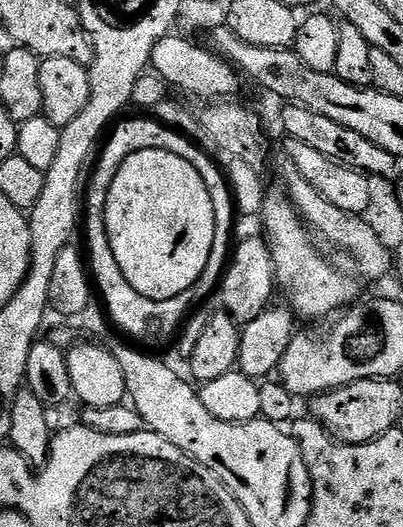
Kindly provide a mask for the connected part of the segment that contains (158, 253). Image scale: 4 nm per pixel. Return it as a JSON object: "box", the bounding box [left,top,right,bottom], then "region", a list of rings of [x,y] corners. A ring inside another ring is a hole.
{"box":[105,149,216,300],"region":[[[165,149],[138,150],[137,153],[131,154],[122,162],[118,174],[114,176],[113,185],[110,186],[109,190],[109,197],[106,198],[105,228],[108,231],[110,248],[113,250],[114,258],[118,260],[122,274],[126,276],[126,281],[130,282],[131,286],[138,290],[138,294],[154,300],[174,298],[175,295],[196,287],[196,283],[200,281],[206,266],[210,262],[210,250],[214,246],[214,230],[216,229],[212,189],[206,186],[202,174],[198,174],[198,170],[194,170],[194,166],[186,158],[167,152]]]}

